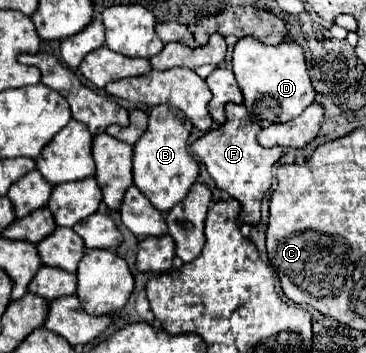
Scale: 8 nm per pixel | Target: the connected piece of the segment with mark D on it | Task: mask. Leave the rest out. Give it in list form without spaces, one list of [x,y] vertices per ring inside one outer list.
[[[244,36],[234,46],[232,66],[236,82],[244,94],[244,106],[252,120],[256,120],[262,128],[276,122],[288,122],[300,116],[314,102],[316,92],[308,76],[304,52],[296,42],[284,40],[276,46],[268,46],[254,36]]]

